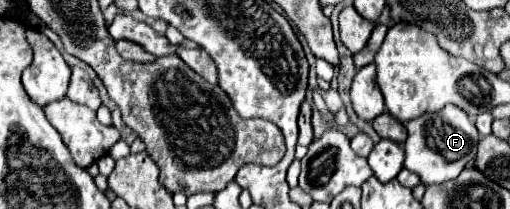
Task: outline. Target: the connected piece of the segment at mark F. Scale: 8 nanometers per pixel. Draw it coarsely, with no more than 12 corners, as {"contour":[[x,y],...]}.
{"contour":[[456,105],[406,123],[404,167],[446,183],[474,159],[478,131]]}

